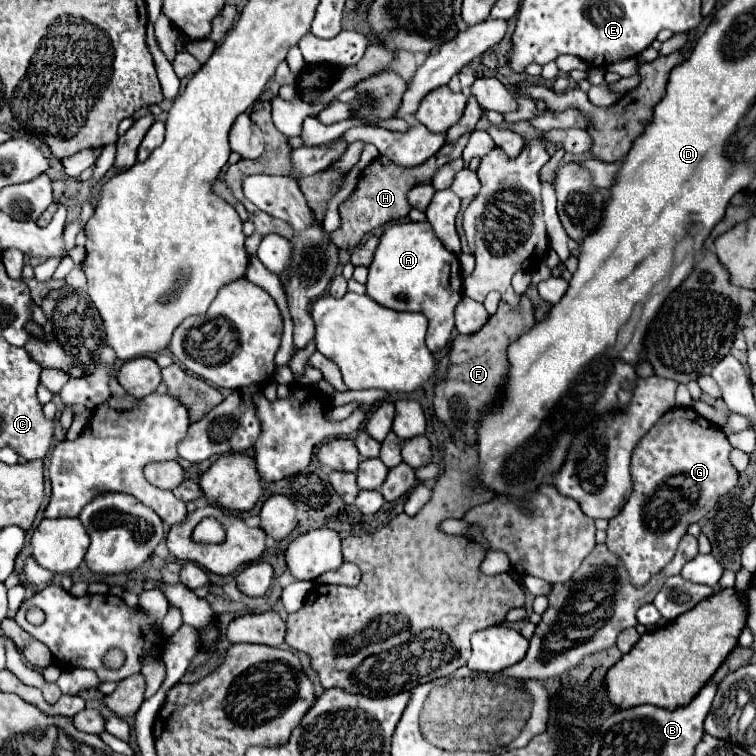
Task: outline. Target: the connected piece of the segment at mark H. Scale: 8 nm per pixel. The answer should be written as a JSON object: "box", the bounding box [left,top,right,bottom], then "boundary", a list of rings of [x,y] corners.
{"box":[330,134,470,248],"boundary":[[[465,134],[452,142],[452,144],[444,144],[440,148],[440,152],[436,152],[436,156],[428,158],[424,164],[416,166],[416,168],[404,168],[404,166],[398,166],[398,164],[392,164],[386,156],[378,156],[376,160],[372,160],[370,166],[366,166],[360,174],[360,182],[356,186],[356,190],[352,192],[352,196],[340,204],[340,220],[342,220],[342,226],[334,232],[330,232],[330,240],[332,244],[336,244],[338,248],[354,248],[360,244],[362,236],[368,234],[370,230],[386,224],[386,222],[394,222],[394,220],[400,220],[400,218],[406,218],[408,212],[410,212],[410,204],[406,202],[406,194],[412,186],[416,184],[422,184],[422,182],[430,182],[434,172],[438,168],[442,168],[446,162],[454,160],[454,158],[462,158],[462,150],[468,143],[470,134]]]}

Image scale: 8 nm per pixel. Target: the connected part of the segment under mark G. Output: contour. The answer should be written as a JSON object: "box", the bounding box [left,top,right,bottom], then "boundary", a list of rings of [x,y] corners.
{"box":[606,408,738,586],"boundary":[[[672,408],[670,412],[666,412],[634,448],[630,464],[634,484],[632,496],[628,498],[620,514],[608,520],[606,546],[622,558],[636,586],[644,586],[654,574],[658,574],[674,558],[678,542],[686,534],[686,528],[704,518],[720,496],[736,488],[738,472],[730,464],[730,450],[732,446],[724,432],[712,422],[698,416],[692,408]]]}

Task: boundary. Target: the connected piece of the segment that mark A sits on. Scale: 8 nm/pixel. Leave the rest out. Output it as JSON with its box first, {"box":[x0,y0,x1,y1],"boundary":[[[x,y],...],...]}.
{"box":[366,222,462,352],"boundary":[[[428,222],[390,224],[368,266],[366,294],[380,306],[400,312],[420,312],[428,318],[426,346],[438,352],[448,346],[454,330],[454,308],[462,298],[462,274],[458,256],[448,252]]]}

